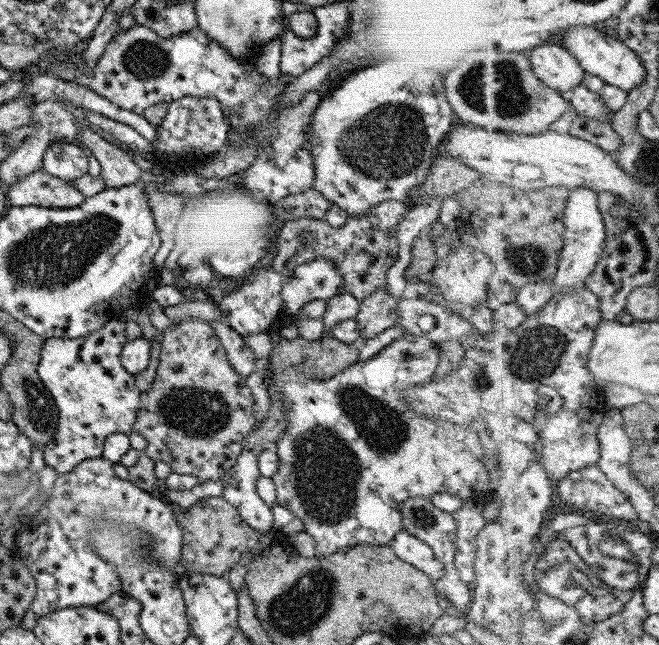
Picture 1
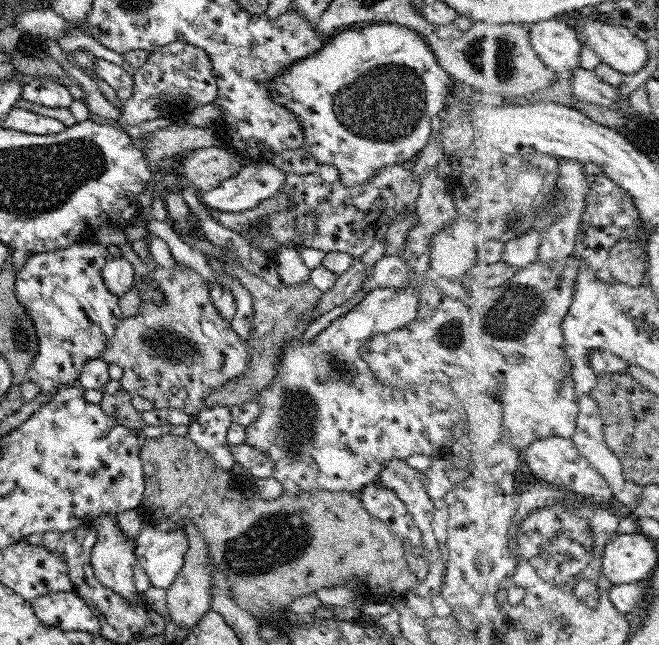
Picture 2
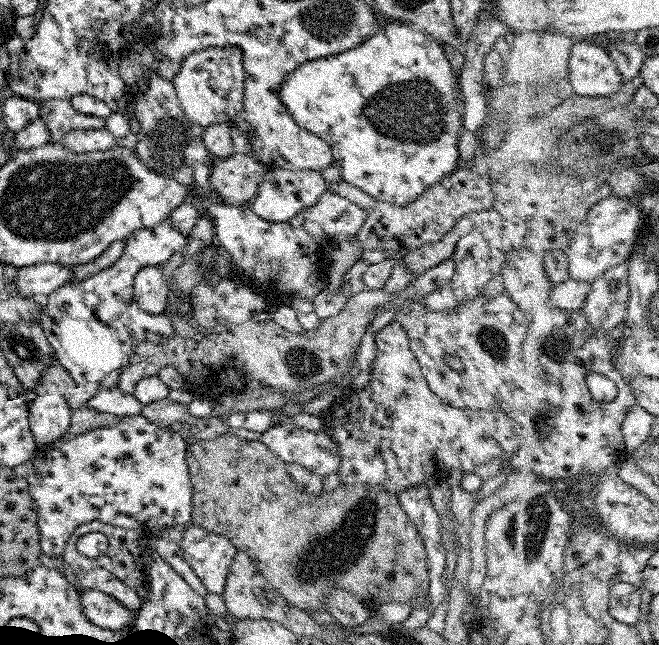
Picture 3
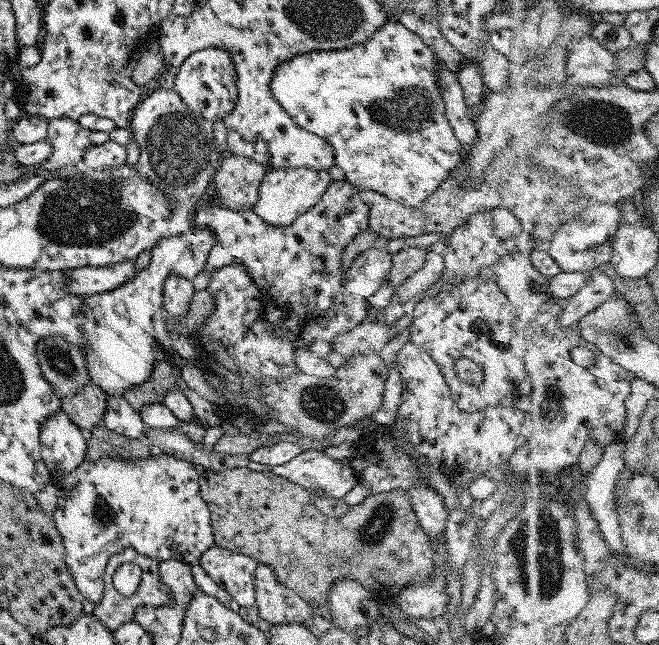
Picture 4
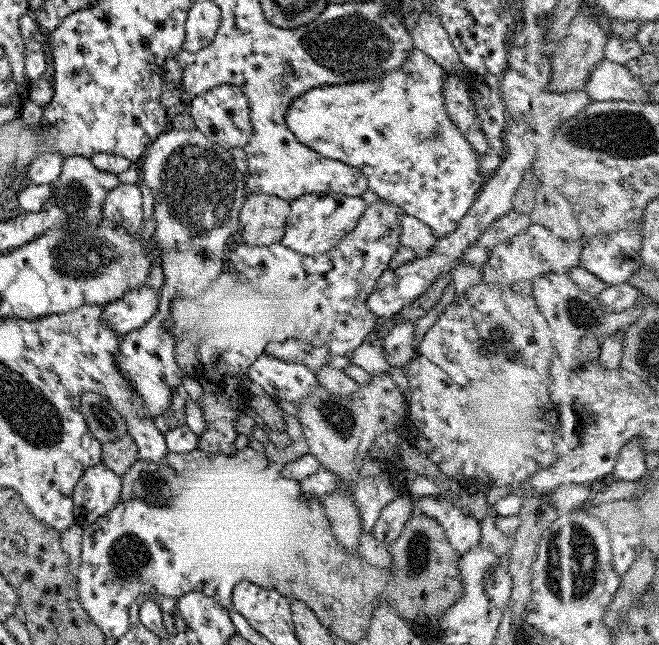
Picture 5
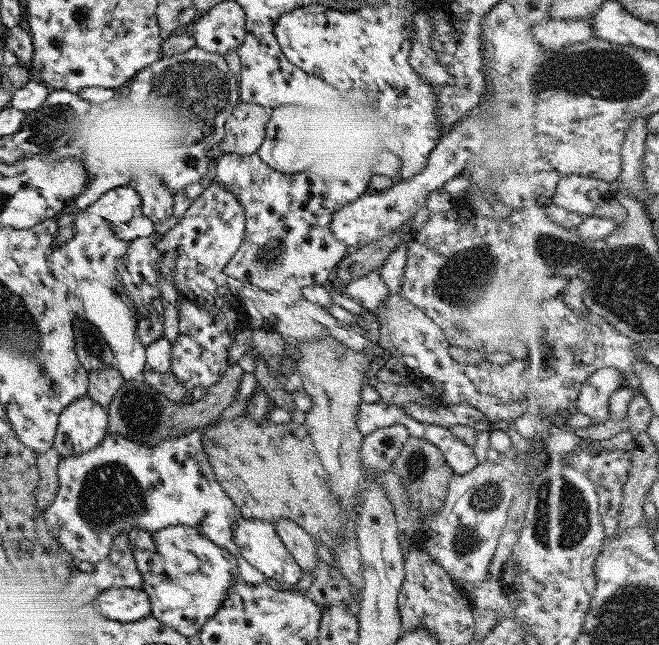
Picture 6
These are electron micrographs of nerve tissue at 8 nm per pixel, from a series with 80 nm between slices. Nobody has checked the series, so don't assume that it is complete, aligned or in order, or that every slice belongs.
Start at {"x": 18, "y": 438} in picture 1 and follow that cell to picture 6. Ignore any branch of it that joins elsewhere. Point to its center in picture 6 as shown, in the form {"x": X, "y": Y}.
{"x": 81, "y": 427}

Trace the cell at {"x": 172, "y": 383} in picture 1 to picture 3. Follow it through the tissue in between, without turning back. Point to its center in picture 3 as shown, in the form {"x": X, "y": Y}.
{"x": 249, "y": 355}

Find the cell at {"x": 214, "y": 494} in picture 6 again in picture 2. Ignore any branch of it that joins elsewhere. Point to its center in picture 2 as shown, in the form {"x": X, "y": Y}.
{"x": 67, "y": 464}

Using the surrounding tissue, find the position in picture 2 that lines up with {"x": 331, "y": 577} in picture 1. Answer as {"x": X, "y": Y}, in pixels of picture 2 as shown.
{"x": 292, "y": 526}

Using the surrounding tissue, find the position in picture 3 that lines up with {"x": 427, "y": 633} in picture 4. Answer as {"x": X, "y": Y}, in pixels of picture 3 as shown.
{"x": 419, "y": 634}

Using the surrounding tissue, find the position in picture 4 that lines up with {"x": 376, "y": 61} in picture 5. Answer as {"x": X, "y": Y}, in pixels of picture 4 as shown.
{"x": 353, "y": 33}

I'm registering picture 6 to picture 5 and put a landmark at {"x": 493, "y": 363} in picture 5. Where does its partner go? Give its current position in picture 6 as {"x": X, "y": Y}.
{"x": 465, "y": 297}

